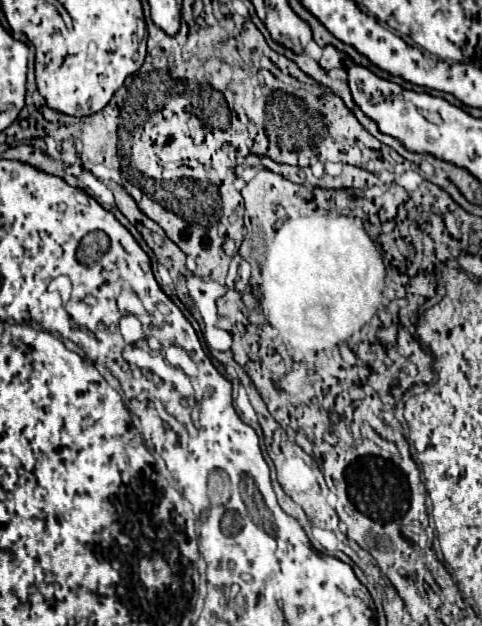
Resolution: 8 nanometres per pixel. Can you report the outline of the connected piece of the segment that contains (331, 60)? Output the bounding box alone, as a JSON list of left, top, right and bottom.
[320,48,344,72]

